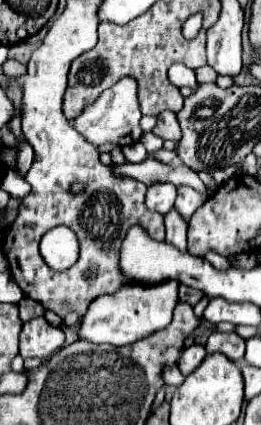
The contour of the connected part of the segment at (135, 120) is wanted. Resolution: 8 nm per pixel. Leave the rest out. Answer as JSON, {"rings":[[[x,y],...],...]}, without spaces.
{"rings":[[[131,76],[121,78],[115,82],[111,88],[107,88],[93,104],[89,104],[75,120],[73,126],[93,144],[93,146],[103,146],[103,144],[115,144],[115,146],[127,146],[133,142],[139,142],[141,138],[141,110],[139,110],[139,100],[137,100],[137,82]]]}

